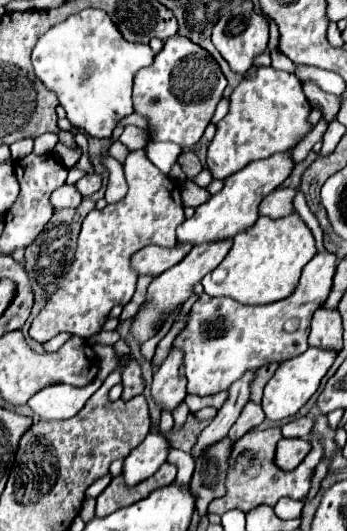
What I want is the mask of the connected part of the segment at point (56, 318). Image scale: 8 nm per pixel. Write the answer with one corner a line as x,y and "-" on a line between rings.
144,150
128,154
124,176
128,182
126,198
118,204
108,204
104,210
92,210
84,218
72,266
58,278
54,296
30,324
28,334
36,342
46,342
60,332
78,334
90,342
102,332
110,310
116,304
128,304
136,290
138,274
130,266
132,254
150,244
166,248
176,244
176,226
184,222
178,184
158,172

